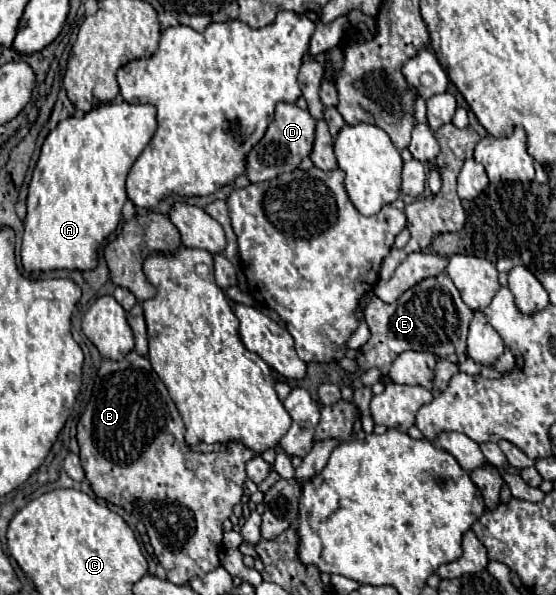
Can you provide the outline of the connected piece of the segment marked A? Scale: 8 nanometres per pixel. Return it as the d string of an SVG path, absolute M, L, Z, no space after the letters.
M111 102L87 112L83 118L67 118L49 132L43 142L39 162L33 170L27 196L27 216L21 262L27 272L49 272L49 270L93 270L97 268L97 250L105 238L117 228L121 208L127 202L125 178L145 150L157 130L157 112L153 106Z

